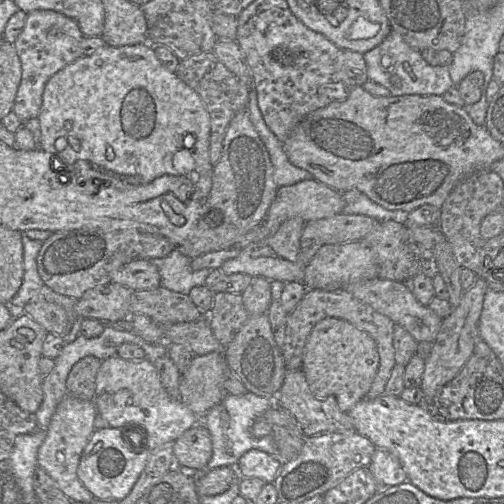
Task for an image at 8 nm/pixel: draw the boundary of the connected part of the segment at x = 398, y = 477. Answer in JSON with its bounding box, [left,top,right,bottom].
[368,449,407,488]

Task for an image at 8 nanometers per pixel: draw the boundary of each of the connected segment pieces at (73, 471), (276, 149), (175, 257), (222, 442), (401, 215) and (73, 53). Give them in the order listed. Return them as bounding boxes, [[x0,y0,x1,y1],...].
[[38,394,97,502],[247,88,313,187],[149,248,211,295],[200,392,280,470],[342,189,409,224],[12,10,83,122]]

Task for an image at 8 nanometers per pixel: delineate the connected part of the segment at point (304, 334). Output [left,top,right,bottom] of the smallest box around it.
[282,289,396,400]

